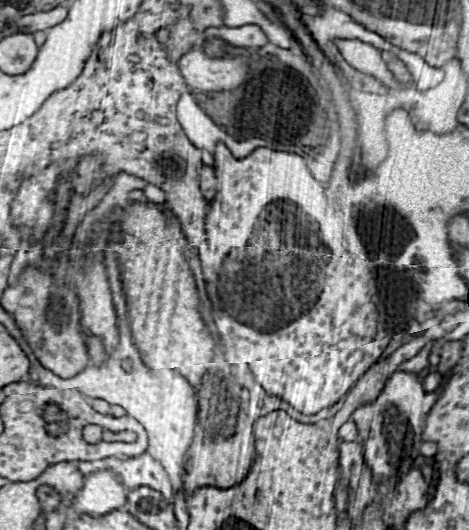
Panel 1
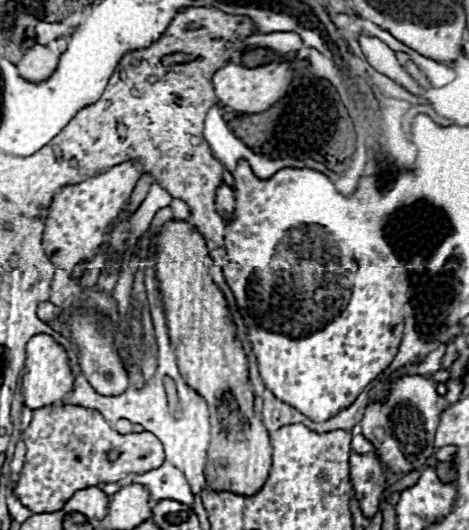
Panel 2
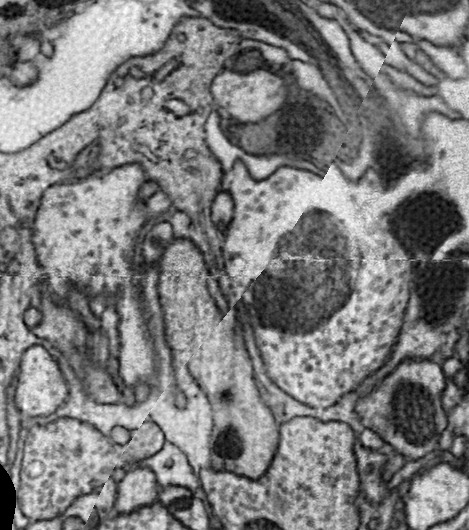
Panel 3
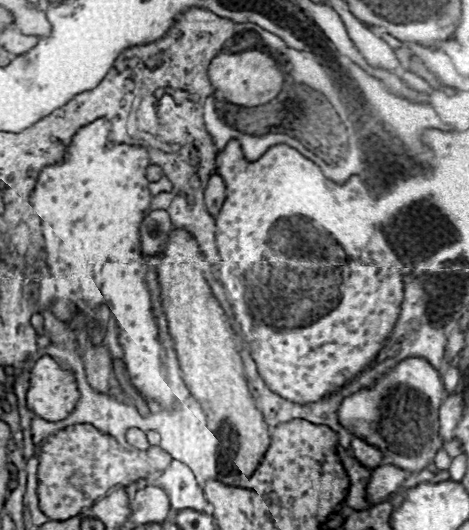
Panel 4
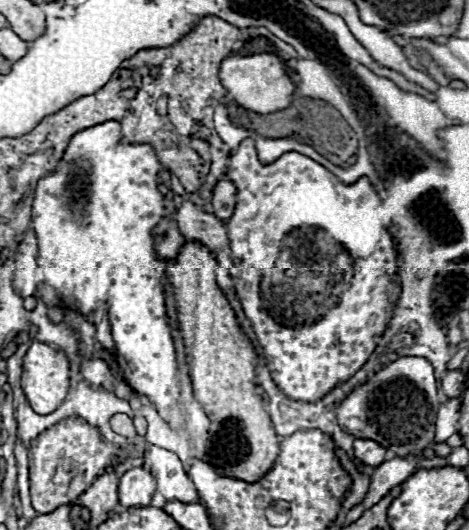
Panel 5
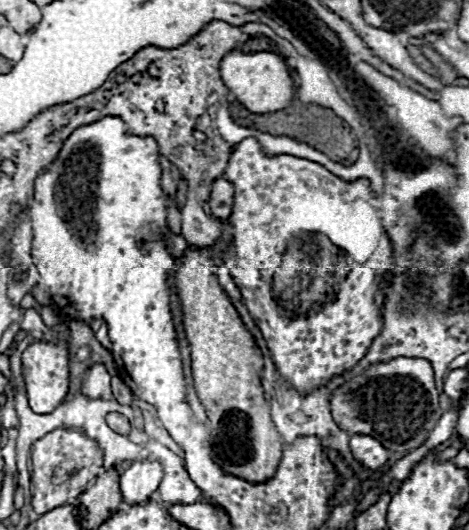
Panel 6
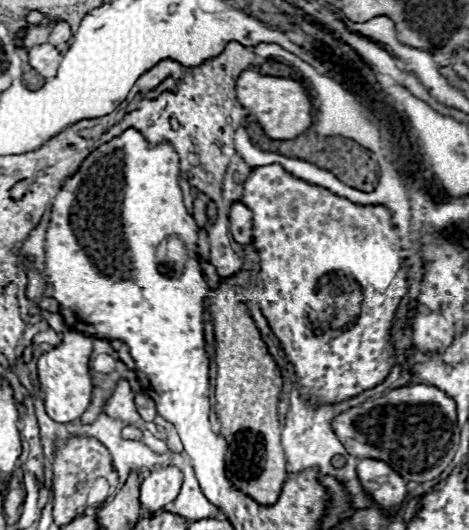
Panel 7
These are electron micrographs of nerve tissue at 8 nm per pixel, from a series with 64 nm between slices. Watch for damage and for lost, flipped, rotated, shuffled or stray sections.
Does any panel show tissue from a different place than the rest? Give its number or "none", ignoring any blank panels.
none

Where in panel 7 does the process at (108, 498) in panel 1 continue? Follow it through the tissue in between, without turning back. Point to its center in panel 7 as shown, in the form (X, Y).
(161, 488)

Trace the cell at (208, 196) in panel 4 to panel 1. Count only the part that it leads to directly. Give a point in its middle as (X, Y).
(207, 177)

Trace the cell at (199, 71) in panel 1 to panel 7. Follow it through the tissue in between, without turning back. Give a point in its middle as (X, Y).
(278, 104)

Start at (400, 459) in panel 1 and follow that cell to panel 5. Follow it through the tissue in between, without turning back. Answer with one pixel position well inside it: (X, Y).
(398, 406)

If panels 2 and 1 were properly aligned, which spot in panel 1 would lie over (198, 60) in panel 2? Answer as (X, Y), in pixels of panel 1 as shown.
(169, 40)

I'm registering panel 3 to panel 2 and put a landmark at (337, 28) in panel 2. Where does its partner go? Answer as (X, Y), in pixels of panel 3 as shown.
(325, 39)

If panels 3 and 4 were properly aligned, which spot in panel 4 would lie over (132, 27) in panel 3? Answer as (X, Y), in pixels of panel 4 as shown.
(132, 14)

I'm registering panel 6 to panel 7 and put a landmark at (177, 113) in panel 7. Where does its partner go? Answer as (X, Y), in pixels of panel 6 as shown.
(161, 96)

